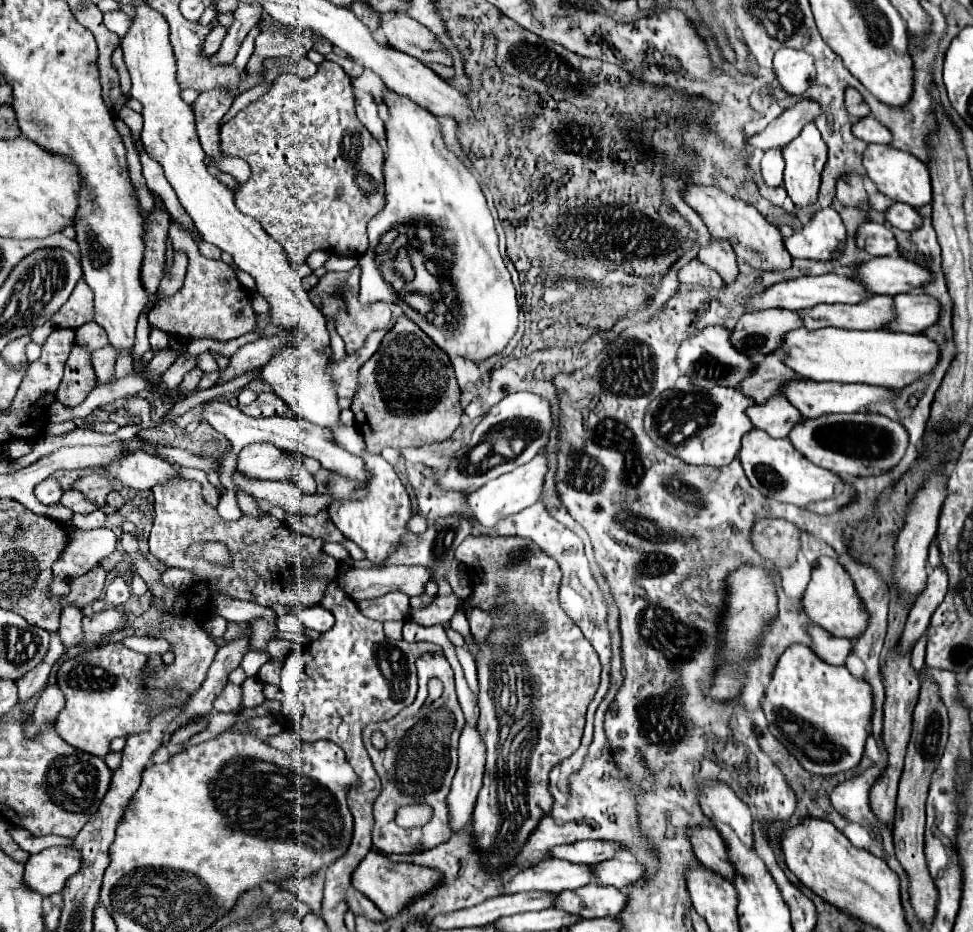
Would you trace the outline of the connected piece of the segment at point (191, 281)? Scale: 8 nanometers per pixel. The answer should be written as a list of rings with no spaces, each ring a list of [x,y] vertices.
[[[171,218],[169,224],[169,240],[175,250],[185,250],[188,257],[187,274],[183,288],[161,302],[157,308],[149,312],[149,324],[161,328],[165,332],[177,332],[185,338],[215,338],[215,340],[231,340],[251,332],[255,328],[255,318],[237,316],[249,300],[249,294],[229,294],[229,288],[221,284],[221,280],[235,280],[233,268],[223,260],[209,260],[200,254],[196,242],[183,226]]]

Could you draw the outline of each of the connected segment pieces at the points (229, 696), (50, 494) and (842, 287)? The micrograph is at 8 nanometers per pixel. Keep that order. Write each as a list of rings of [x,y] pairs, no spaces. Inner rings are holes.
[[[227,684],[223,688],[223,694],[219,694],[219,698],[215,698],[215,710],[217,712],[233,712],[237,714],[241,710],[241,686],[235,684]]]
[[[47,478],[47,480],[43,480],[41,484],[35,486],[35,498],[45,506],[59,504],[61,496],[63,496],[63,490],[61,490],[61,486],[55,478]]]
[[[823,274],[823,276],[799,276],[793,280],[783,280],[775,286],[769,286],[757,294],[747,296],[745,300],[745,308],[749,312],[757,312],[757,310],[767,310],[767,308],[787,308],[787,310],[807,310],[813,308],[817,304],[855,304],[861,302],[863,298],[867,298],[867,290],[863,290],[863,286],[859,286],[859,282],[847,278],[847,276],[837,276],[837,274]]]

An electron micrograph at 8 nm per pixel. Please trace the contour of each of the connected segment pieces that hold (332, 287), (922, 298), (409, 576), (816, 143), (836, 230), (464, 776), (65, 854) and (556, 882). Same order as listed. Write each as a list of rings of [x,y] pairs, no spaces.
[[[355,266],[345,274],[327,274],[319,278],[319,284],[309,290],[309,296],[315,302],[315,306],[319,306],[319,310],[325,316],[331,316],[335,320],[335,328],[339,336],[345,340],[347,354],[357,352],[373,330],[391,328],[391,310],[385,302],[373,302],[373,304],[359,302],[359,276],[361,266]]]
[[[897,294],[893,296],[893,320],[887,324],[889,332],[921,334],[925,328],[933,326],[939,318],[939,302],[927,294]]]
[[[385,566],[359,570],[345,570],[337,578],[337,586],[353,600],[379,598],[387,592],[405,592],[407,596],[419,596],[423,582],[429,580],[429,570],[423,566]]]
[[[807,124],[801,134],[783,150],[785,188],[797,206],[807,206],[817,200],[821,170],[827,160],[827,146],[815,128]]]
[[[833,206],[821,208],[811,216],[809,224],[795,228],[783,244],[793,258],[831,260],[839,256],[845,244],[845,226]]]
[[[465,724],[459,738],[459,768],[447,796],[451,826],[457,832],[469,822],[485,770],[485,744],[477,726]]]
[[[53,846],[39,854],[31,854],[25,862],[23,882],[29,890],[47,898],[63,890],[65,880],[75,868],[79,868],[79,856],[73,854],[71,848]]]
[[[545,858],[543,862],[521,870],[505,886],[505,894],[515,892],[559,892],[575,890],[591,882],[591,866],[575,866],[571,862],[559,862],[557,858]]]

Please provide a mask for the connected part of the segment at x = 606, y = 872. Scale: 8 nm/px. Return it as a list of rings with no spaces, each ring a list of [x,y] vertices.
[[[605,860],[593,866],[593,880],[599,886],[613,886],[613,888],[625,888],[627,884],[635,882],[643,874],[641,864],[629,864],[629,862],[617,862],[617,860]]]

